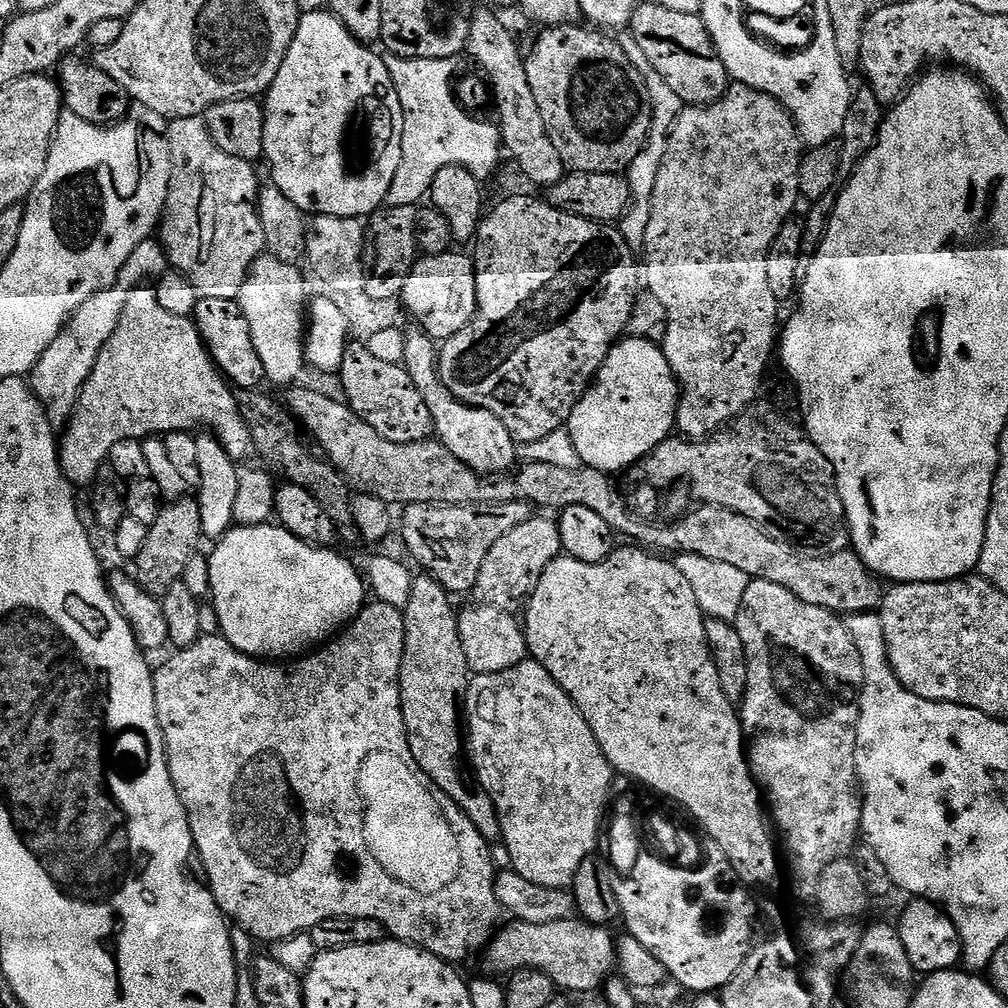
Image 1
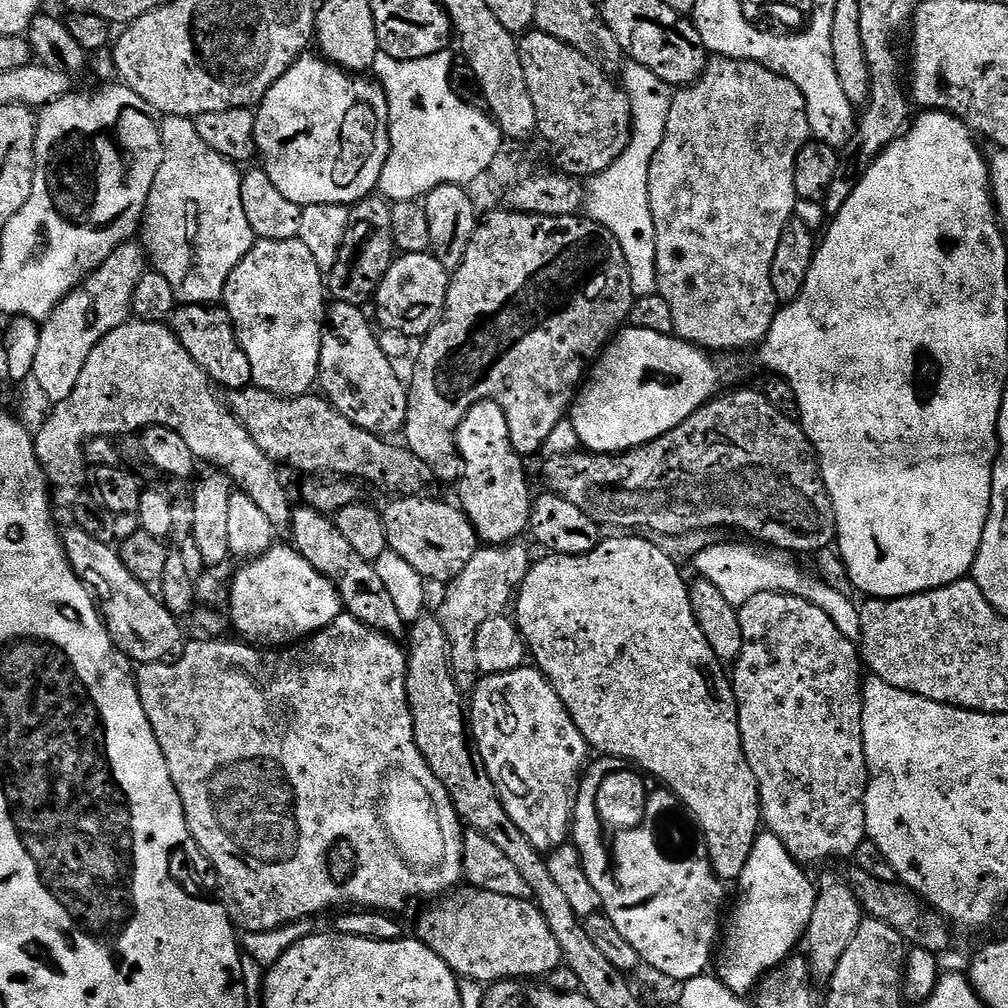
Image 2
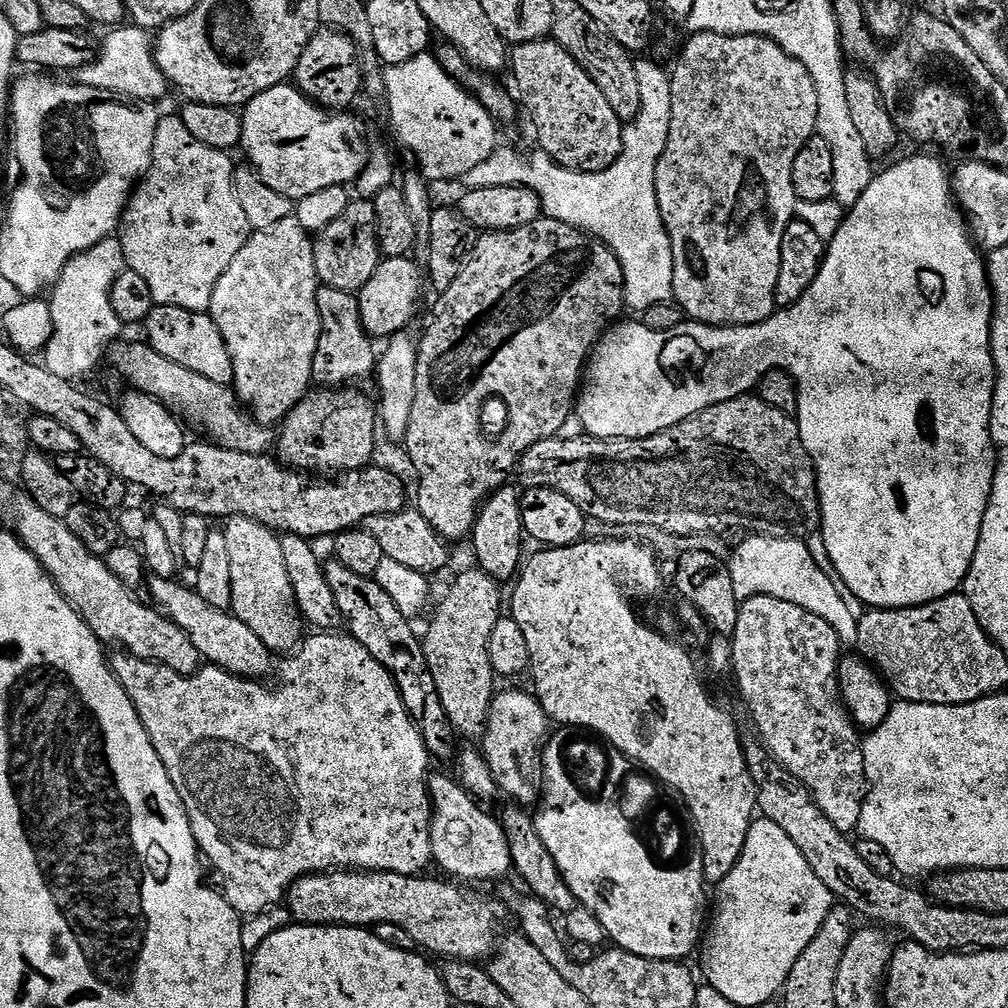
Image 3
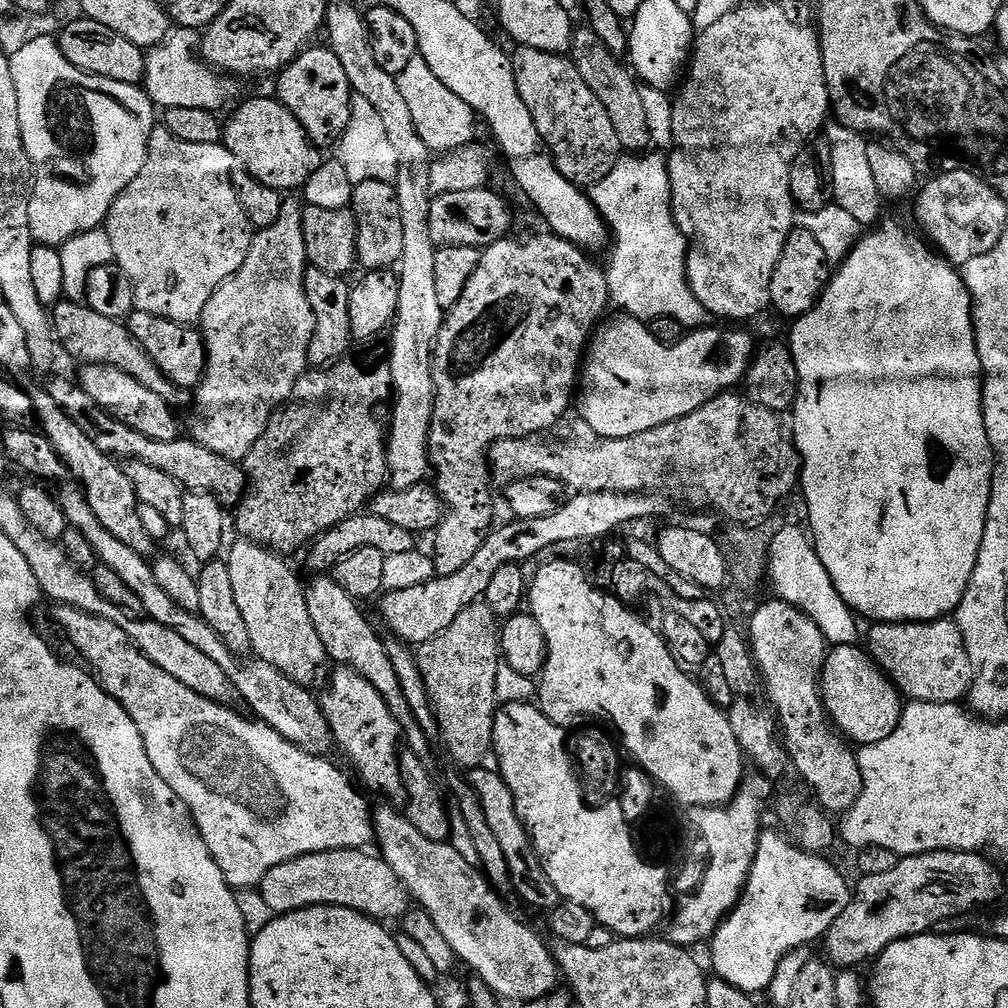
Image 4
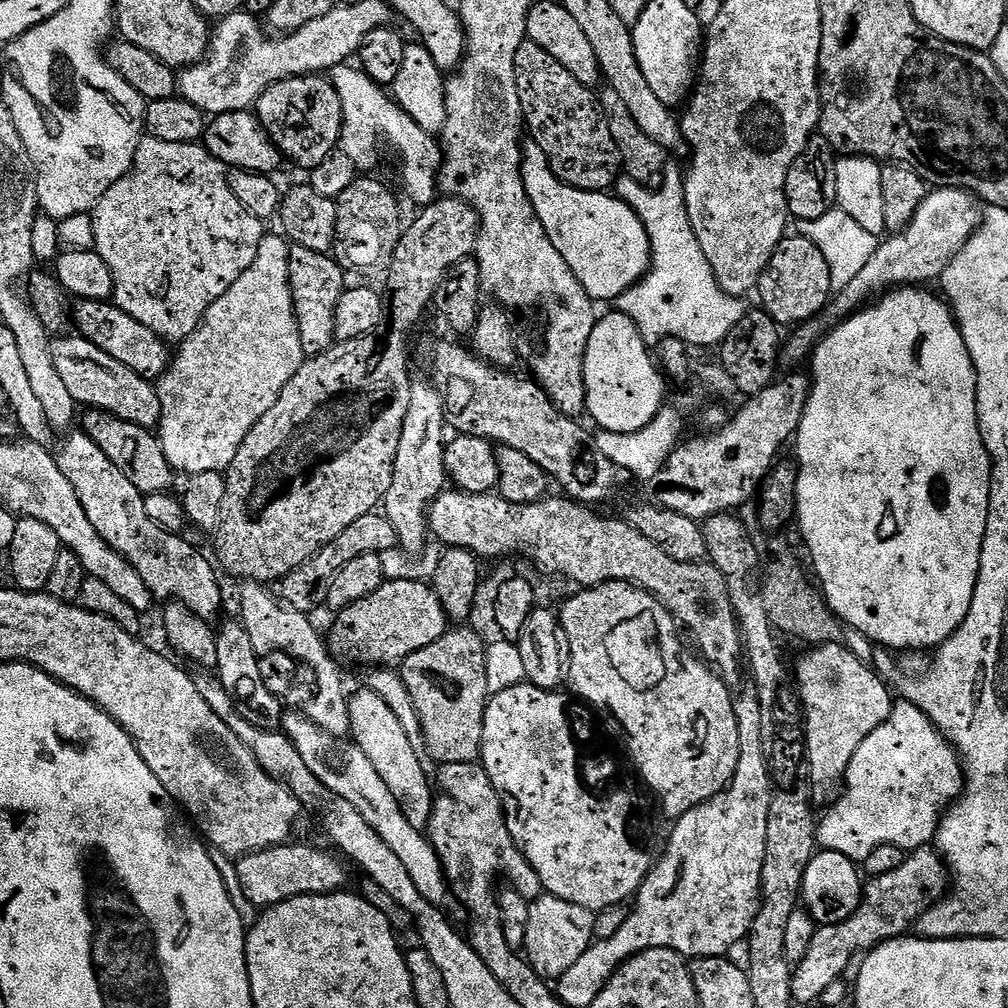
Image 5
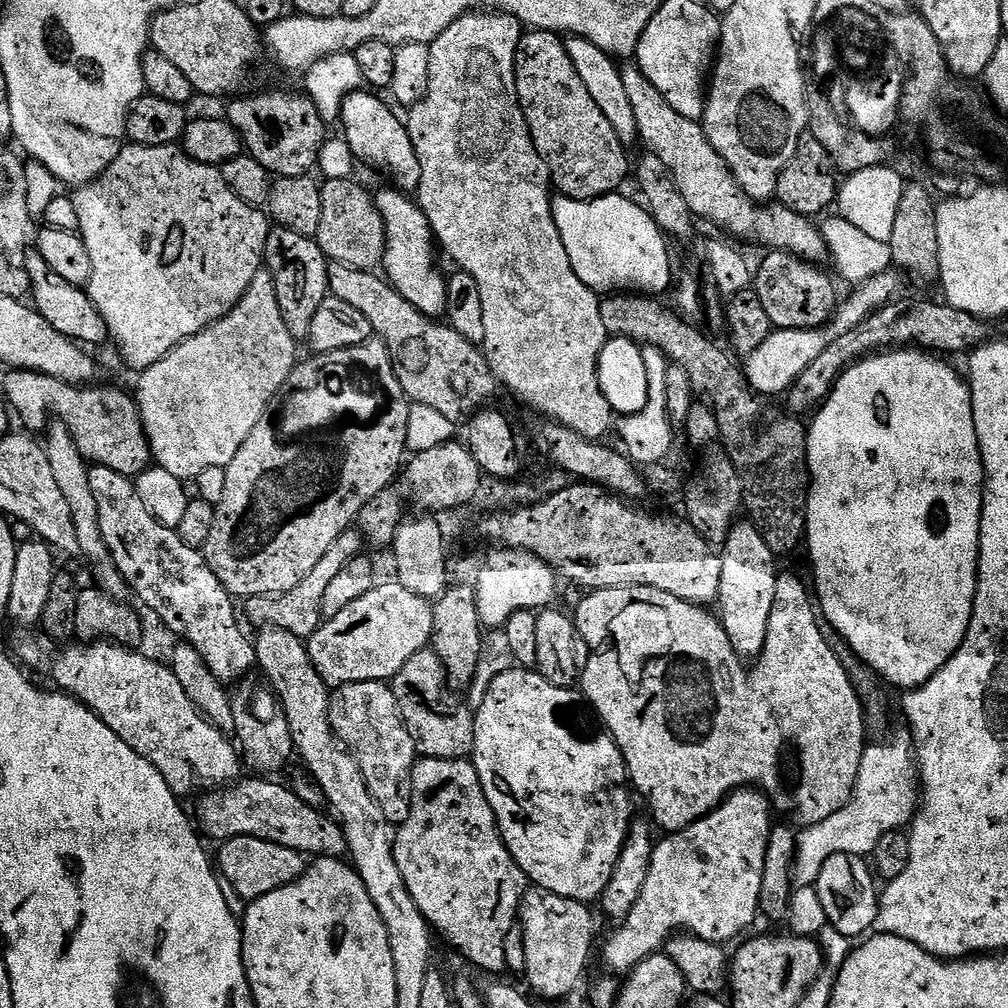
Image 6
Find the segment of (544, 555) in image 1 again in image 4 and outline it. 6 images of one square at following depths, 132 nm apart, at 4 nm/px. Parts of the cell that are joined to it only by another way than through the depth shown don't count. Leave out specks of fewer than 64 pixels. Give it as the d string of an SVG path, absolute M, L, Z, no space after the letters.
M477 602L466 606L442 634L415 649L418 670L422 670L422 682L426 682L441 739L453 762L461 764L464 770L487 765L494 752L496 687L500 684L502 669L501 627L494 610L486 603Z

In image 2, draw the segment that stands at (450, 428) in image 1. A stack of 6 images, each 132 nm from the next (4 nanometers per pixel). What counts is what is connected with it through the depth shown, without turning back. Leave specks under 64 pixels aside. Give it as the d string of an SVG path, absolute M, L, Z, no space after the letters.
M485 402L475 404L462 418L456 431L456 450L459 463L464 463L464 481L460 484L459 507L468 515L477 537L485 545L503 546L521 539L529 531L532 522L534 492L528 489L528 472L524 469L525 457L519 456L512 445L510 422L502 406Z

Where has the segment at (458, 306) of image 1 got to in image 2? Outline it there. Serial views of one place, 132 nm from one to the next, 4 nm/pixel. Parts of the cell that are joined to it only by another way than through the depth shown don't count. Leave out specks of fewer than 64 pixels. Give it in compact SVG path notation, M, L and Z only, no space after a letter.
M431 251L397 255L392 261L390 270L386 270L386 278L378 286L374 297L376 304L375 319L380 319L379 327L390 331L400 331L411 338L423 338L430 329L440 321L440 315L446 306L446 294L450 279L449 269L434 258Z

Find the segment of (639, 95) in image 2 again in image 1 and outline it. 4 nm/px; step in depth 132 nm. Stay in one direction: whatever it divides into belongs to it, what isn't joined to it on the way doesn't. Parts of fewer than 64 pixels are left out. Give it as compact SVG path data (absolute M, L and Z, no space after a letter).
M648 74L644 80L644 88L647 103L648 100L652 103L652 108L650 107L651 128L648 131L648 141L638 154L638 158L634 158L634 162L626 169L626 179L628 189L632 192L632 201L628 203L624 216L618 222L618 231L623 234L625 242L634 250L640 250L644 247L646 226L650 226L650 206L654 194L654 182L658 182L658 170L660 165L664 163L668 134L671 132L676 115L682 107L678 94L674 94L674 90L670 90L670 86L666 86L666 82L661 76Z

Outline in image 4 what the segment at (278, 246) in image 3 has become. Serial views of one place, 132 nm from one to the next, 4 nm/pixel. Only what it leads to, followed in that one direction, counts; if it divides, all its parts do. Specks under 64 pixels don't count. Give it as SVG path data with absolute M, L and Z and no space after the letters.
M285 199L274 226L266 226L253 235L246 262L214 290L210 302L206 302L206 310L200 315L198 327L204 333L208 364L203 380L194 390L196 417L192 420L190 436L206 450L214 450L214 454L222 454L228 460L246 459L277 408L292 397L294 386L310 368L308 347L314 334L314 310L310 310L304 285L304 275L310 266L306 238L302 238L304 208L299 199L291 199Z

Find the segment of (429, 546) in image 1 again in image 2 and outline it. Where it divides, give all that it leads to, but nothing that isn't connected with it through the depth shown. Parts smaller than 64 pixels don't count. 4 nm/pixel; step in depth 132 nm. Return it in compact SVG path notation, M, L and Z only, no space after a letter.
M427 495L419 496L400 496L387 509L383 509L384 525L386 526L386 538L388 539L388 547L401 555L414 570L420 574L425 581L437 580L440 586L447 585L458 574L462 574L462 570L466 570L466 566L470 562L470 558L474 558L478 547L478 537L474 526L468 520L468 515L463 512L455 503L447 504L444 500L427 500Z

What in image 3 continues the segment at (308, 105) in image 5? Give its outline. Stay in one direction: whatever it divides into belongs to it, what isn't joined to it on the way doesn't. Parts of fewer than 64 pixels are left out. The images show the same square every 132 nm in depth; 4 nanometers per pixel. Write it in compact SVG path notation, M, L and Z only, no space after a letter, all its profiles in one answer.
M321 27L310 38L310 42L302 50L302 58L298 58L298 66L294 73L294 83L303 96L309 96L315 104L325 110L348 110L352 103L359 98L364 88L364 70L360 58L360 49L345 32L337 28Z

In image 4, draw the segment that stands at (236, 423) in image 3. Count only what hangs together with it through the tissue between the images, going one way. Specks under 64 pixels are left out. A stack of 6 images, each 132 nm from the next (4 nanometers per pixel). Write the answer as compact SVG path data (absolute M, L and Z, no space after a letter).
M61 298L57 304L51 305L50 315L59 347L63 351L65 348L74 359L80 360L81 365L114 366L118 370L122 370L122 374L130 374L130 378L142 382L142 386L146 386L146 390L154 390L154 394L158 394L158 398L165 400L173 410L180 410L187 400L189 403L189 393L175 388L170 382L170 378L166 378L166 374L162 374L162 370L158 370L158 366L154 366L150 354L146 354L146 350L142 350L142 346L134 338L134 334L130 334L127 323L114 318L105 318L103 314L90 310L87 303L67 298Z

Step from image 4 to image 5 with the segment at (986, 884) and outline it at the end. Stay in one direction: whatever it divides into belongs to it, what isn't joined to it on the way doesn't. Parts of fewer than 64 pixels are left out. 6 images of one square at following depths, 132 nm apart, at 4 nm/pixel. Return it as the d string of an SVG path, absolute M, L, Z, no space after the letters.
M932 846L909 851L898 870L871 877L864 885L864 898L858 910L837 924L819 925L806 956L795 965L792 996L797 1005L816 1004L828 986L844 980L847 963L860 949L871 950L884 940L909 935L919 925L920 917L945 895L949 884L950 869L944 857Z

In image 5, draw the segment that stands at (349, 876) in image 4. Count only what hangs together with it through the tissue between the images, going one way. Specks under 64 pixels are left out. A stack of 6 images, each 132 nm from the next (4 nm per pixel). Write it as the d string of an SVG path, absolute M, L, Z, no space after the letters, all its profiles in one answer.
M289 842L273 848L263 848L236 860L238 879L242 884L243 893L250 898L250 902L257 909L272 908L275 904L299 896L338 892L347 885L344 884L348 880L348 872L344 869L346 864L339 855L331 851L323 852L320 848L311 848L308 844L296 843Z

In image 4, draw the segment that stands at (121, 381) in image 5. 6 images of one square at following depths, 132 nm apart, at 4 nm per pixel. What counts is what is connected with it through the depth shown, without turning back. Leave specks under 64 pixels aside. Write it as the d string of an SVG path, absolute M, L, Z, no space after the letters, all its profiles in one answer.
M85 364L79 369L78 387L86 390L102 410L106 410L118 422L130 426L130 430L138 430L138 434L146 434L146 438L154 438L154 442L174 442L181 435L180 424L176 421L177 413L154 390L146 390L142 382L130 378L130 374L122 374L114 366L98 366Z

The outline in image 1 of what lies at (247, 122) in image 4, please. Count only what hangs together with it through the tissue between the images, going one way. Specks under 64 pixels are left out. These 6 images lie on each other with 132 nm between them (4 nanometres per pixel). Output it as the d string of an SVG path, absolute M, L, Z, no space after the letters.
M305 11L298 22L298 30L294 34L294 42L290 42L290 50L286 50L286 58L282 62L282 66L278 70L274 82L268 87L267 93L263 97L263 159L265 161L268 160L268 168L272 171L271 183L278 190L282 190L282 194L286 194L286 198L290 198L290 202L294 202L294 206L298 206L298 210L302 210L306 214L311 214L313 217L337 216L338 218L350 218L354 220L371 216L379 208L385 207L388 191L394 182L394 174L398 174L400 146L394 128L392 132L392 116L388 113L387 102L384 101L384 88L386 92L386 89L392 83L392 79L388 73L388 68L384 65L384 56L381 53L371 52L372 50L369 45L355 40L350 32L342 26L340 20L336 16L333 16L330 11Z

